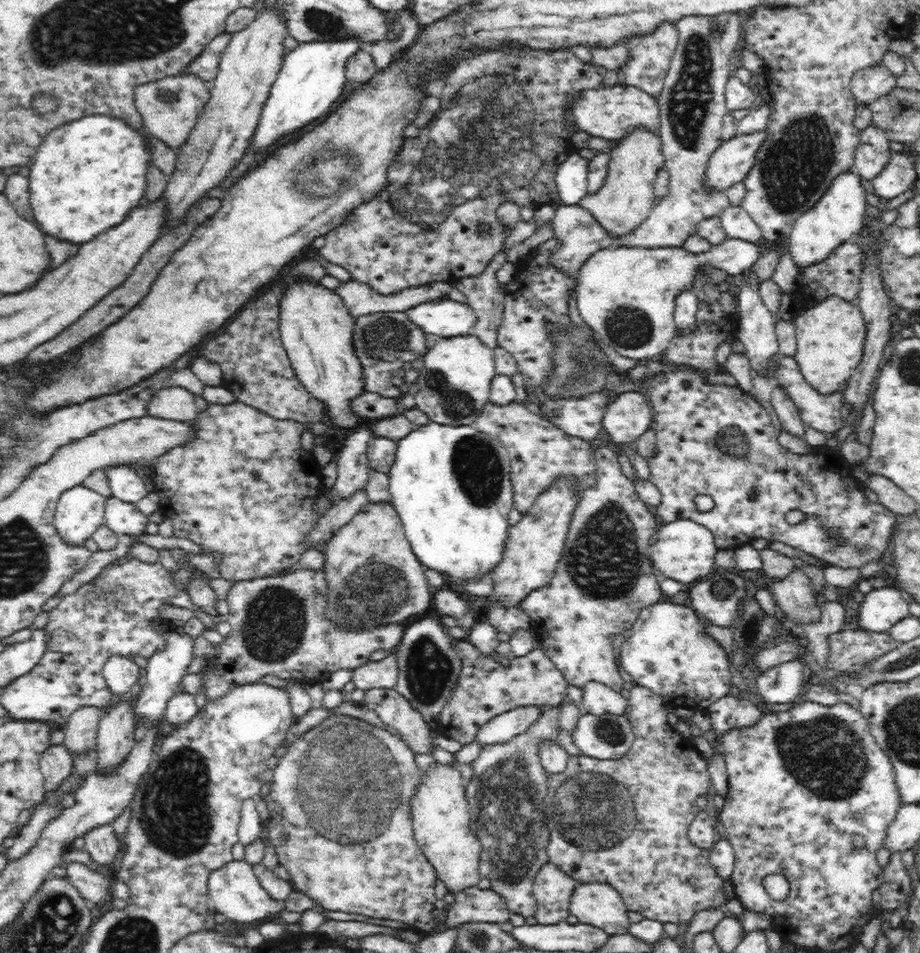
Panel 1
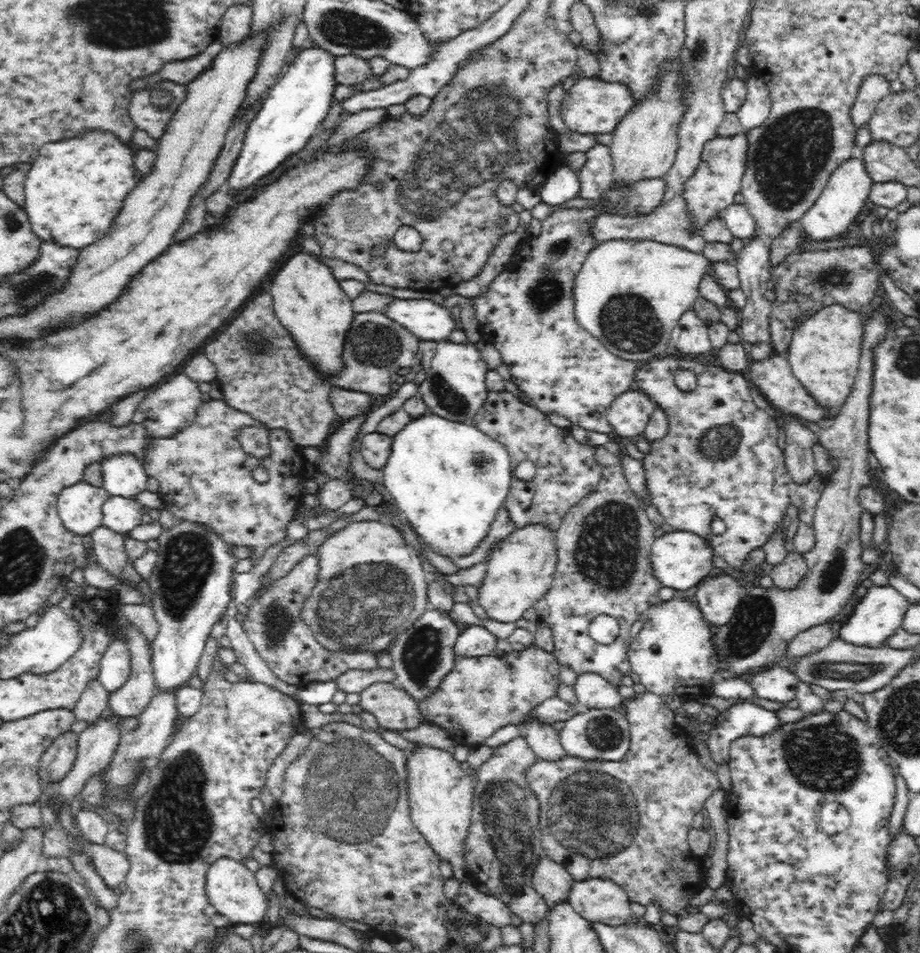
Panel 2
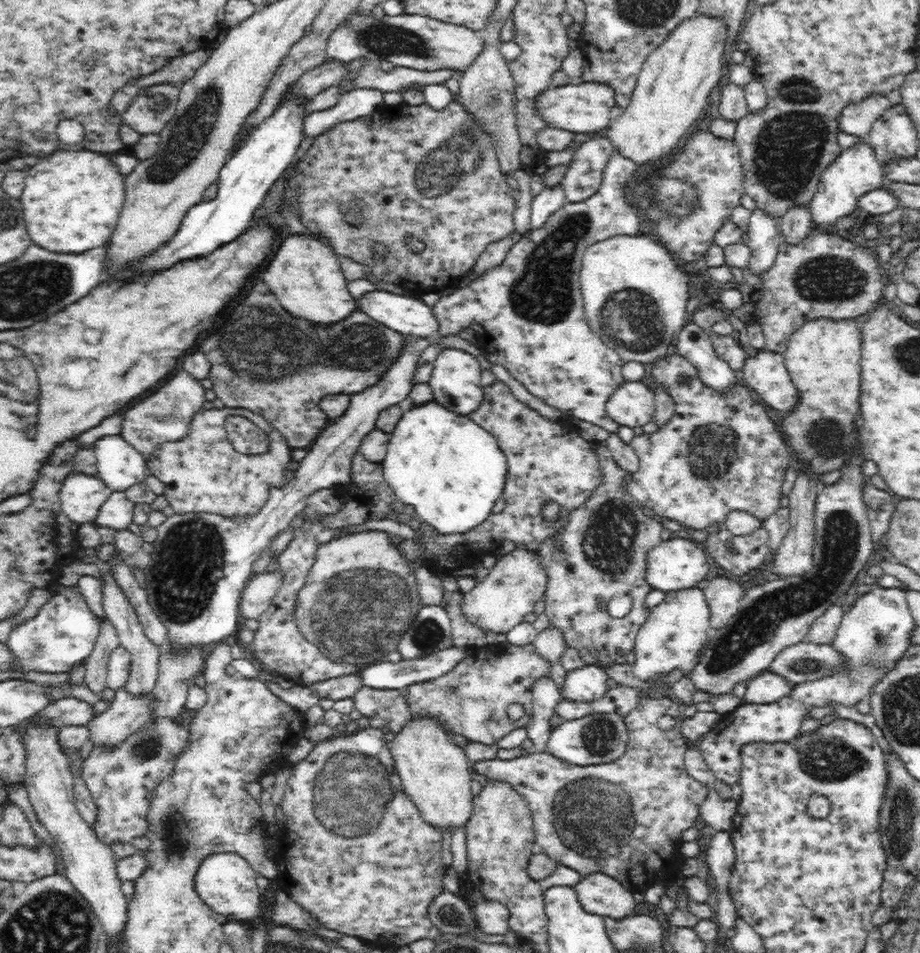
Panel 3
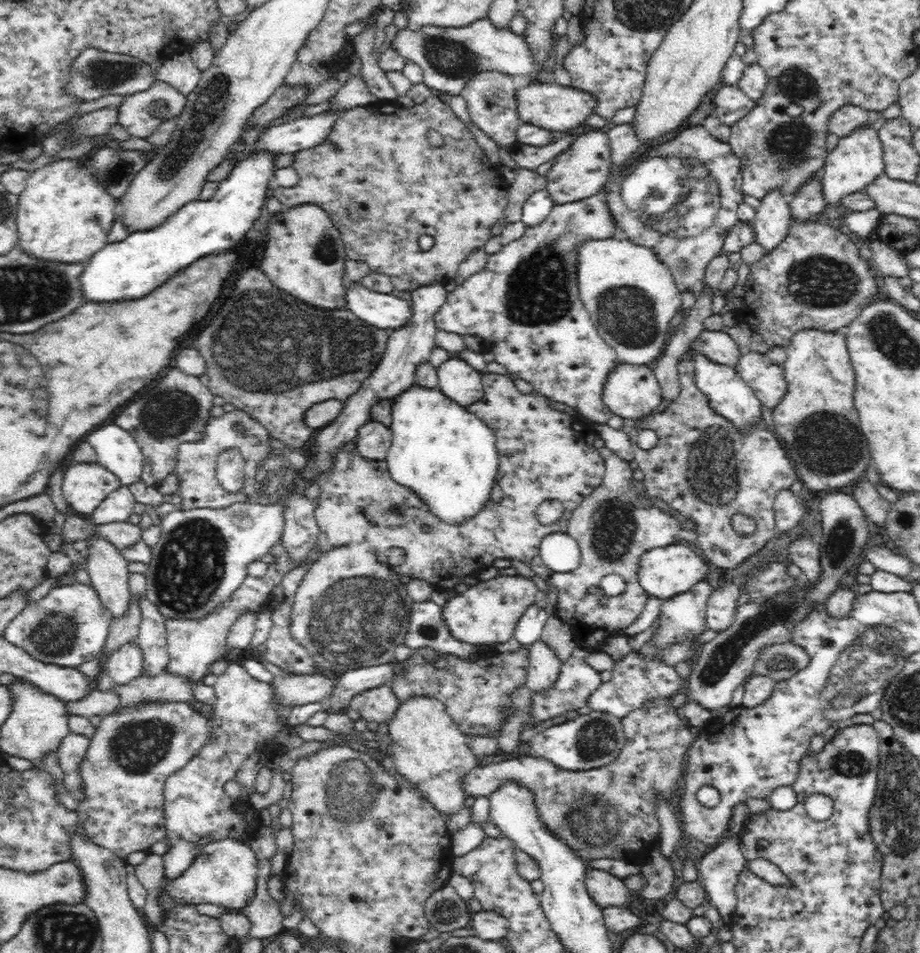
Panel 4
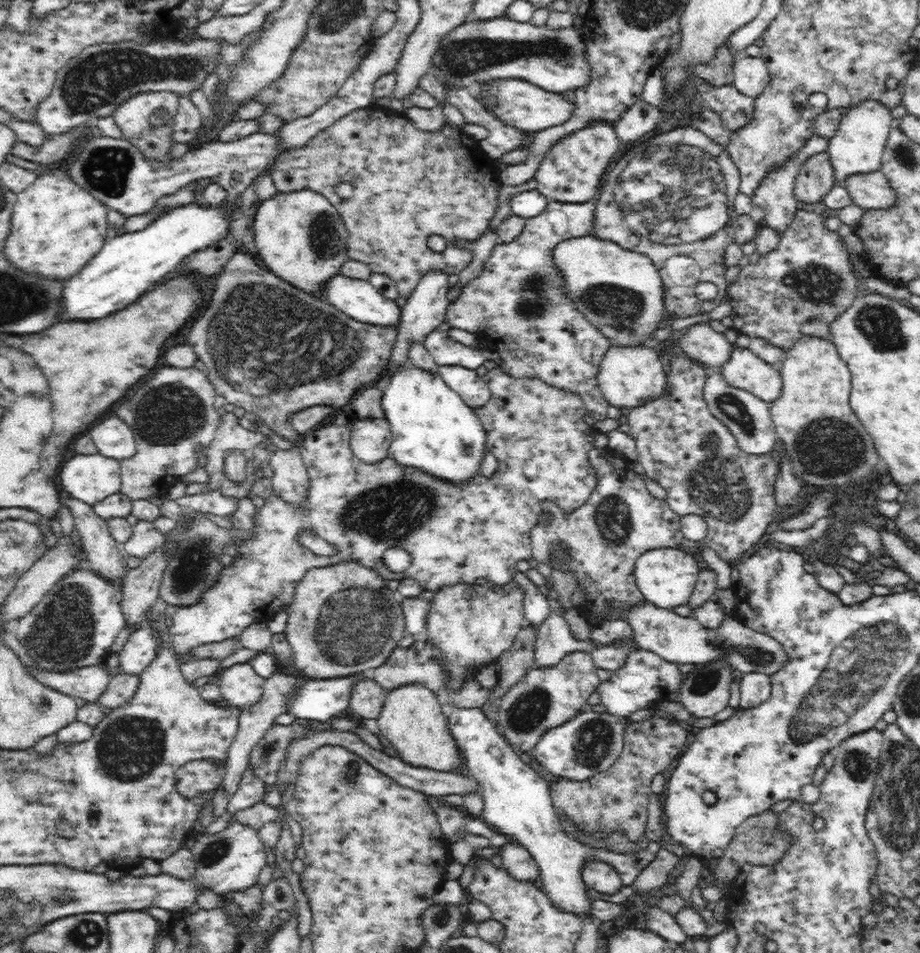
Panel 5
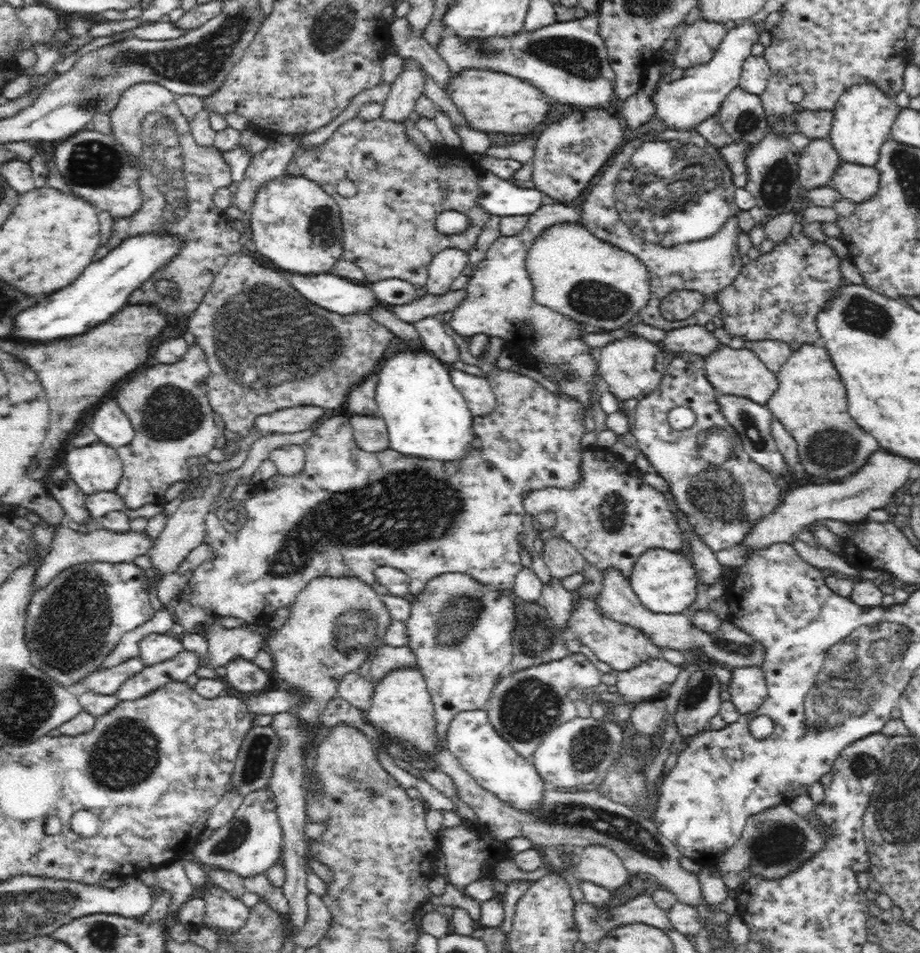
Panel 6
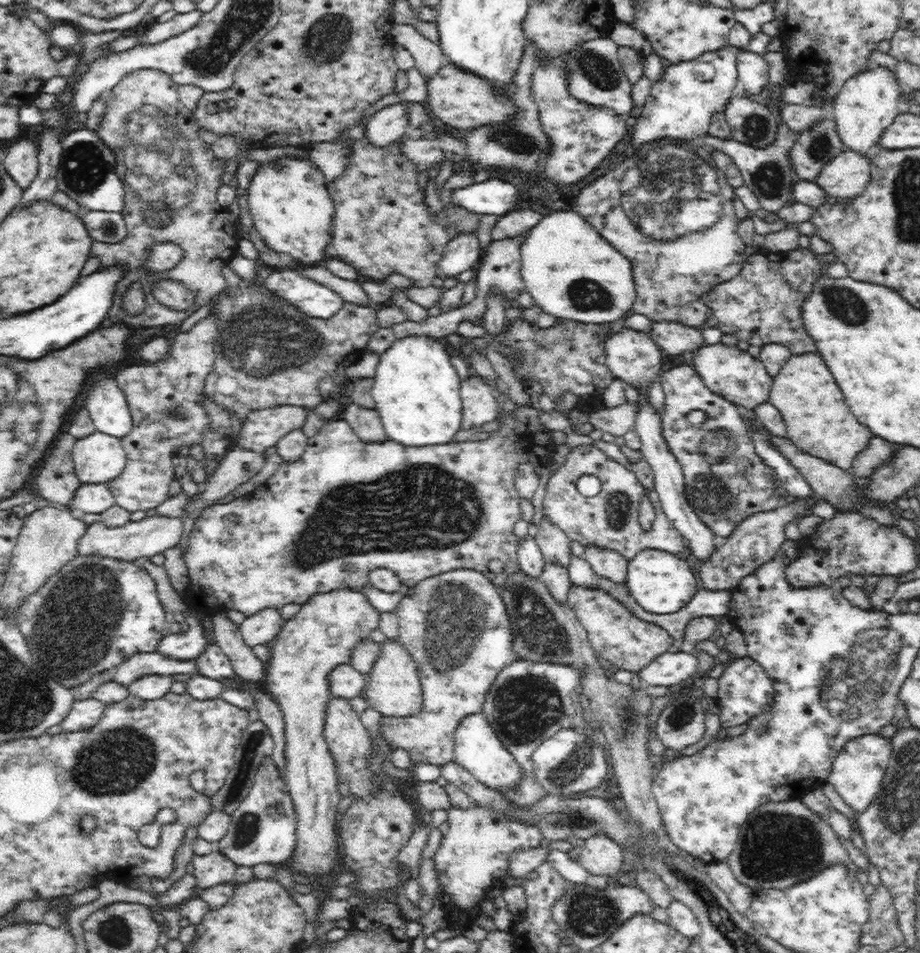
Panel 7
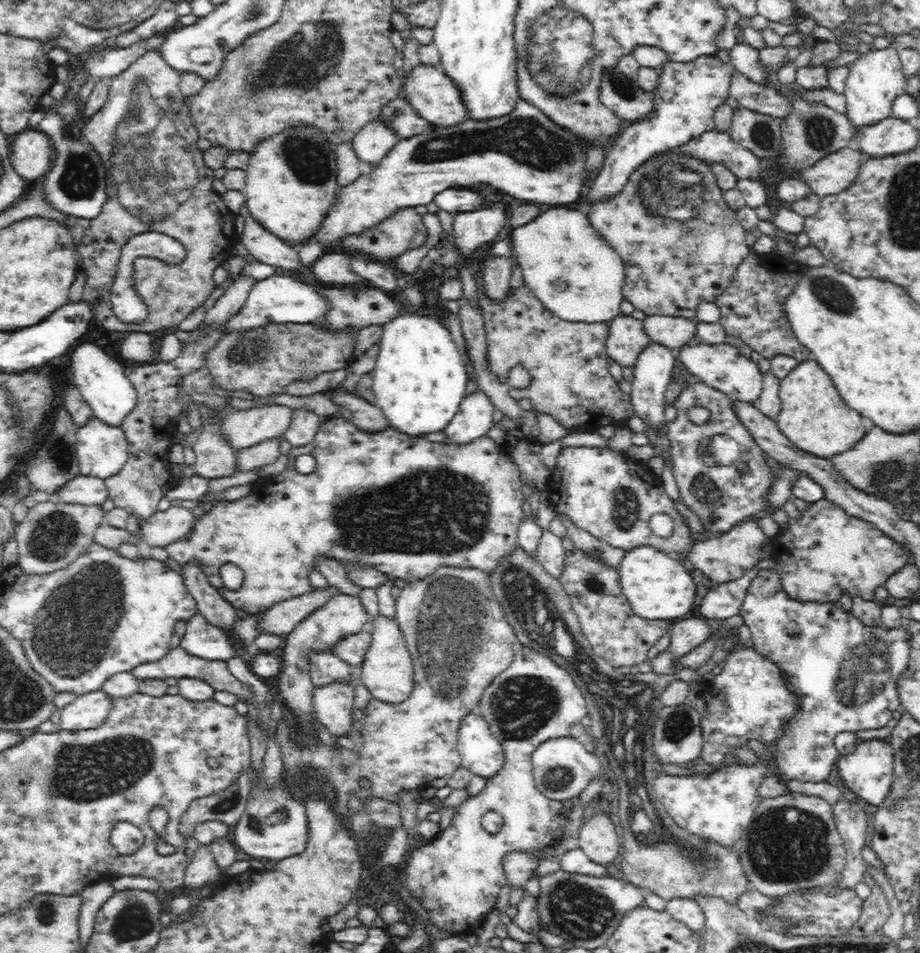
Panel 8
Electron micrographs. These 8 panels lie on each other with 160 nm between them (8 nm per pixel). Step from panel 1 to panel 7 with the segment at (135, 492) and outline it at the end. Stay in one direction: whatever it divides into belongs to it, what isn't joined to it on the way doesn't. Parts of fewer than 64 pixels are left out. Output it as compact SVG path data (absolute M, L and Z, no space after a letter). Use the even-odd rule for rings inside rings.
M98 376L88 386L85 407L96 430L121 439L132 429L132 417L123 391L110 376Z

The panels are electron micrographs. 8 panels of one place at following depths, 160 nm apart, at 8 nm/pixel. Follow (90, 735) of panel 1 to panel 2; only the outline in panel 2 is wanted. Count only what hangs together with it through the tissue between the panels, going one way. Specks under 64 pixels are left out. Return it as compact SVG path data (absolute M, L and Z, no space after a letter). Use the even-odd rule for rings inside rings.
M99 679L89 682L87 689L84 689L82 696L78 699L76 706L72 709L76 713L76 720L89 726L96 726L98 721L104 719L102 713L107 708L107 700L110 691L106 690Z

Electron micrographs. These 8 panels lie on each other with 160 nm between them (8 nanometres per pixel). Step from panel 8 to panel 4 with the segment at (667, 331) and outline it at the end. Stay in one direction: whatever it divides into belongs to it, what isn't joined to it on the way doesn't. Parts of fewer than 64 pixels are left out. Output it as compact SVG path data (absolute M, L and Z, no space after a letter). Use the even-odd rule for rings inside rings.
M703 330L693 342L693 348L716 363L734 367L744 351L728 333Z

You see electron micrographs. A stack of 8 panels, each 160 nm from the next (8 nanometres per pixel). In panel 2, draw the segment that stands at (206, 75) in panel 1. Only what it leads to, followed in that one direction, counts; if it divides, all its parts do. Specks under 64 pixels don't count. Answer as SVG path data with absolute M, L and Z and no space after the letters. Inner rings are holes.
M220 40L215 41L213 44L210 44L204 52L183 61L166 63L157 75L152 75L148 79L132 81L131 86L138 91L144 88L148 82L156 83L160 80L171 80L172 82L187 85L190 81L193 81L199 73L203 73L206 69L209 69L215 56L218 56L224 48L225 46L222 45Z

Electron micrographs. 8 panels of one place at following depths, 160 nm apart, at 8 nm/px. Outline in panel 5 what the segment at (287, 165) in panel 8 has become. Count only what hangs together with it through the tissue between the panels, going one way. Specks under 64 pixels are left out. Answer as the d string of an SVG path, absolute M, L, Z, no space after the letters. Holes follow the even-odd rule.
M313 189L276 192L257 208L253 221L255 247L264 266L277 278L290 282L310 296L322 297L328 282L339 275L348 260L346 248L349 231L344 226L337 208Z

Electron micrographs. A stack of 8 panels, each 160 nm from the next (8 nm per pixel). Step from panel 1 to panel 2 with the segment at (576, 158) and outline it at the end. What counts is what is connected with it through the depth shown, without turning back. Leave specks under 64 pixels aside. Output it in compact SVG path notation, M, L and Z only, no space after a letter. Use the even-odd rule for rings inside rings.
M565 162L550 174L543 187L538 191L543 202L550 206L564 204L579 196L578 170L574 170L570 163Z

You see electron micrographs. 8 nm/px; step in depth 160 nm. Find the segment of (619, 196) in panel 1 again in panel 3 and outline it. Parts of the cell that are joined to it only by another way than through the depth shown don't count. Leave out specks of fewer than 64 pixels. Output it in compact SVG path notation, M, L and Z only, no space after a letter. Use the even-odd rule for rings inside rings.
M696 15L682 21L643 62L630 104L608 126L612 146L640 166L670 156L688 128L701 118L708 94L722 76L726 25L718 17Z

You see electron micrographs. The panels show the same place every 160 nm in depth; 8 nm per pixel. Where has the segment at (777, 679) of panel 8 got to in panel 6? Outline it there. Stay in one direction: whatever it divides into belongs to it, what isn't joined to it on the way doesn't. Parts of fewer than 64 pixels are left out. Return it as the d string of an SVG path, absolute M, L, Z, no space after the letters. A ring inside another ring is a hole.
M755 666L733 669L728 692L741 715L760 708L768 694L763 670Z

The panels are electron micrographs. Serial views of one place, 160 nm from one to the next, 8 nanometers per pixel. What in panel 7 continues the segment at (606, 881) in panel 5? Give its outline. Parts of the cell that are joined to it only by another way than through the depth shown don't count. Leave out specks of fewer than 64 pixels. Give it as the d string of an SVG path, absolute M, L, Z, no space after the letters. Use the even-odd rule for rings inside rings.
M596 835L581 842L579 863L593 876L614 877L623 872L623 849L606 835Z

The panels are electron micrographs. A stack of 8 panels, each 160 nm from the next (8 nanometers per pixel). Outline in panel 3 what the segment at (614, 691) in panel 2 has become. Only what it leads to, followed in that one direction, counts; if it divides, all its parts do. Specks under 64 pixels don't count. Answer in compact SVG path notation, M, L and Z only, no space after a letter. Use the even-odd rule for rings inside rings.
M585 665L567 673L561 695L567 702L589 703L605 697L608 688L608 674L603 667Z

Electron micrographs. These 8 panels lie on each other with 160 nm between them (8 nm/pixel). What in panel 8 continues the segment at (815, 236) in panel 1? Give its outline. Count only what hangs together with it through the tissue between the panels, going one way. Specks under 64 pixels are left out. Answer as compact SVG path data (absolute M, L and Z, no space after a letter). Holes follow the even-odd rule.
M894 48L872 50L860 56L858 62L849 65L849 75L845 82L844 96L846 116L852 121L856 131L866 125L876 124L878 121L892 117L894 100L904 94L904 80L899 52Z

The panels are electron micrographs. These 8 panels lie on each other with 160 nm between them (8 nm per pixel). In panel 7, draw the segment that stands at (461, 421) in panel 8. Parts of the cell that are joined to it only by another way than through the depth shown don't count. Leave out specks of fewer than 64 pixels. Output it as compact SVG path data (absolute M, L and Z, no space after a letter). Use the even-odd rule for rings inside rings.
M474 375L462 380L459 393L463 402L461 428L468 430L496 420L499 414L498 402L492 390L490 383L481 376Z

